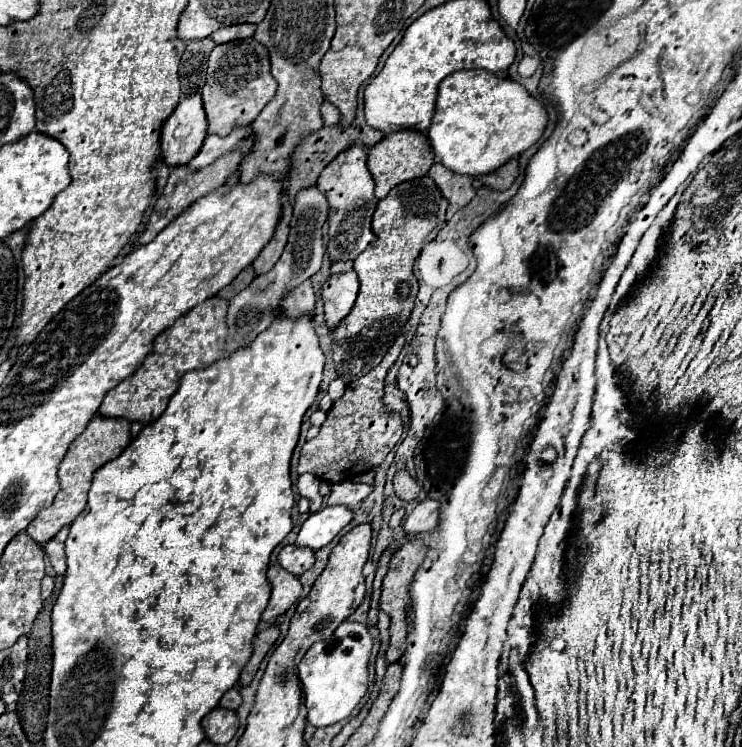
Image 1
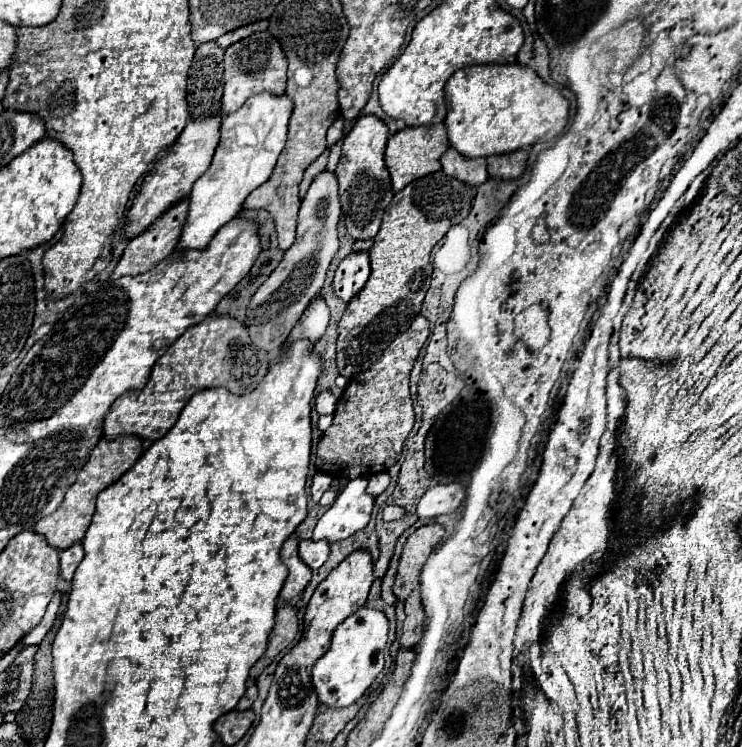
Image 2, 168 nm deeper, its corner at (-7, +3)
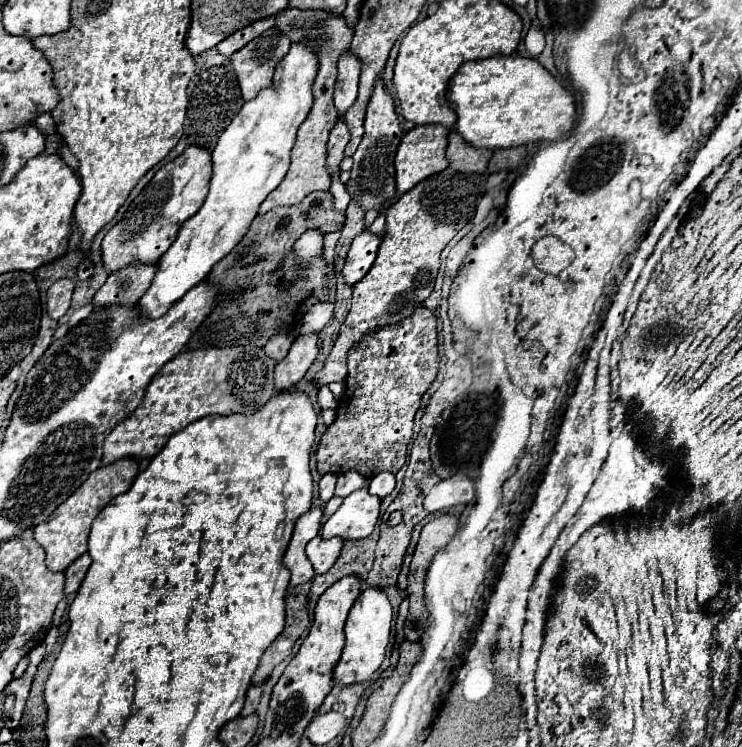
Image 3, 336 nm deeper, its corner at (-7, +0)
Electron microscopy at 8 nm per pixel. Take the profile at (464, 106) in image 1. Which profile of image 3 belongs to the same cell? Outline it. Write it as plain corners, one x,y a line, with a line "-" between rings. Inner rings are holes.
518,54
472,60
458,68
450,80
458,134
474,148
514,148
530,142
560,140
574,124
574,98
534,58

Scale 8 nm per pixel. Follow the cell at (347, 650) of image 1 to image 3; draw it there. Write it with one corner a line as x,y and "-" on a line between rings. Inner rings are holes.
364,586
358,602
352,606
346,626
344,626
344,636
346,636
346,644
342,650
342,656
338,660
338,664
332,670
332,678
336,684
344,686
352,686
352,684
360,684
364,680
368,680
384,662
386,658
386,646
390,640
390,626
392,626
392,606
386,598
386,594
382,590
376,588
368,588

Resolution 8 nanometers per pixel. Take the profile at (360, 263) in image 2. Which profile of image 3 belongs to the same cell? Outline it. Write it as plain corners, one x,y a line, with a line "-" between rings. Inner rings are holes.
364,230
352,242
350,252
346,256
346,262
344,262
344,268
342,268
342,276
344,276
344,280
350,286
354,286
356,282
360,282
362,276
368,274
368,270
374,264
374,258
376,258
376,252
378,252
380,242
382,242
382,238
370,234
368,230

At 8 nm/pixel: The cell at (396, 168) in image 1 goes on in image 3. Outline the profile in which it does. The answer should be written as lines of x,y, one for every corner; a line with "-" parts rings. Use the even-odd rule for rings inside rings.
414,126
412,130
408,130
404,134
404,138
400,140
398,144
398,150
396,150
396,158
394,158
394,168
396,168
396,190
400,194
408,192
410,188
414,188
420,180
432,176
432,174
438,174
442,172
446,166
448,166
448,160
446,160
446,146
448,146
448,134
450,134
450,128
446,126

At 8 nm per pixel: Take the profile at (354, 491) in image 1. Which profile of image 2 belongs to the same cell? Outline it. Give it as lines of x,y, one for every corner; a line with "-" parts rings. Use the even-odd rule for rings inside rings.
386,471
376,473
376,475
372,475
372,477
370,477
370,483
368,483
366,493
370,493
370,495
378,497
378,495
388,487
388,483
390,483
390,475
388,475

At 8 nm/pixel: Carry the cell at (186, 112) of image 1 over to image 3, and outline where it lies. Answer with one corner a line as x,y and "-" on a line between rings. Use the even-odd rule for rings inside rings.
188,146
178,158
170,164
164,164
150,184
134,198
124,218
110,228
102,242
102,258
106,270
118,270
132,262
156,262
174,242
178,228
184,220
194,216
206,198
206,188
212,176
212,160
210,150

